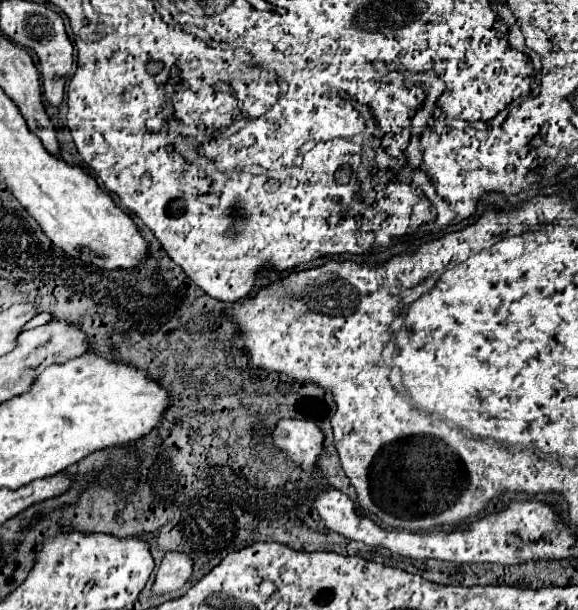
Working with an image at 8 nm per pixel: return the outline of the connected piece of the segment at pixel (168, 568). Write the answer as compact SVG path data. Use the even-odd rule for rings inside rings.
M166 554L154 582L154 592L180 592L186 588L192 576L192 560L186 554Z

